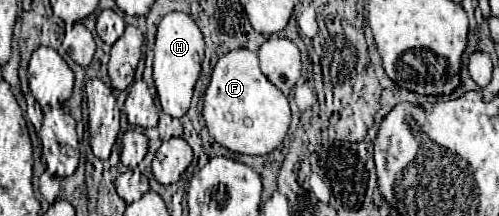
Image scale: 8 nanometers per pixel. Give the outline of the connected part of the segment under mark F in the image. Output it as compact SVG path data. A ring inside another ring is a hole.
M235 49L219 57L203 97L203 119L211 137L233 153L267 155L285 139L291 109L287 97L261 73L257 53Z

